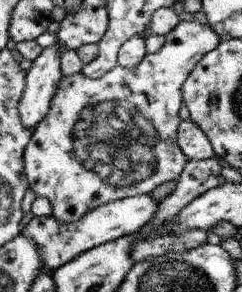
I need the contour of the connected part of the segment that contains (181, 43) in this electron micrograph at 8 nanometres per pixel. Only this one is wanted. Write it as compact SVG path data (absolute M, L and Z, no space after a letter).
M180 20L178 26L166 34L163 48L159 52L147 53L133 68L117 65L98 79L82 72L73 76L63 75L58 92L51 98L47 115L34 128L34 136L25 150L25 171L30 189L50 200L52 215L57 220L73 224L101 204L149 195L162 184L179 180L189 162L178 145L179 110L183 104L181 86L185 86L191 71L206 54L214 51L221 42L208 24Z

